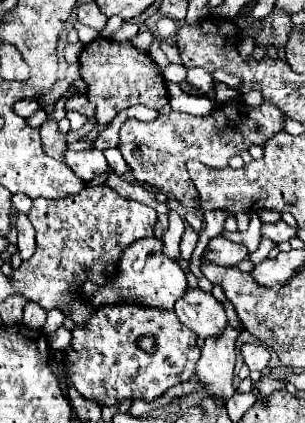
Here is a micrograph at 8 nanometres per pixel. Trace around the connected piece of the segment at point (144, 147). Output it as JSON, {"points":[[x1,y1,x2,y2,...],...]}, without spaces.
{"points":[[230,100,226,104,218,104,208,116,192,116,186,112,170,112,168,116,158,116,152,122,140,122,130,118,120,128,120,144,124,160,132,168,132,176,140,184,148,184,158,188,160,192,180,200,184,206,196,208,202,212,198,190,194,188,186,162,198,160,206,166,228,166,228,160,250,146,264,146,276,132,284,130,284,112,274,108,274,104,248,106,240,100]]}

